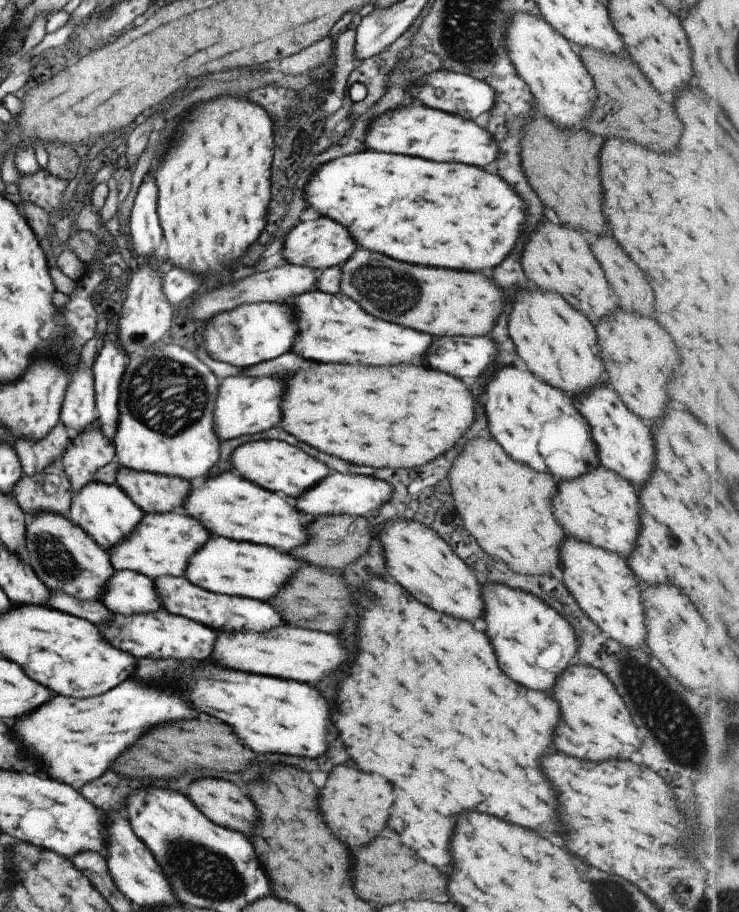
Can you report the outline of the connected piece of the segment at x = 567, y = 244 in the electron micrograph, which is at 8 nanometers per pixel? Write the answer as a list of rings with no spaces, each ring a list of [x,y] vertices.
[[[544,222],[526,244],[522,256],[522,268],[526,276],[534,280],[540,288],[558,292],[562,298],[566,298],[574,308],[578,308],[586,316],[602,318],[618,308],[618,298],[614,296],[610,284],[606,282],[604,270],[594,258],[588,240],[578,230],[567,228],[566,225]]]

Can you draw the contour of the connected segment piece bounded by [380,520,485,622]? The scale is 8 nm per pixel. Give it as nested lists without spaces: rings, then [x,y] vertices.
[[[400,520],[387,523],[380,534],[388,574],[414,598],[442,614],[450,614],[452,618],[466,622],[480,618],[483,621],[485,603],[482,582],[436,532],[424,524]]]

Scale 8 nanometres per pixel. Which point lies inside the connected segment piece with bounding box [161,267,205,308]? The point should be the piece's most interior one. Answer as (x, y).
(177, 285)

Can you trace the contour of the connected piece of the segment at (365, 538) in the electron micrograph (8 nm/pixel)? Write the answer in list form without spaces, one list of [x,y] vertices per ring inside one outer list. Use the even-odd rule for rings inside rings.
[[[351,515],[319,516],[308,528],[309,542],[290,552],[293,558],[316,567],[342,570],[357,562],[369,550],[372,526],[366,517]]]

